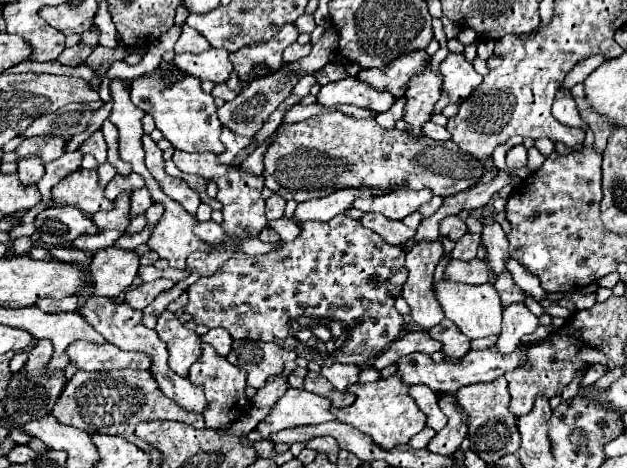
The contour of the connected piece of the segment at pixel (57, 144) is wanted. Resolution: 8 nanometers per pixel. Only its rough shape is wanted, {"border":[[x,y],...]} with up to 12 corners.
{"border":[[32,136],[18,146],[18,160],[30,154],[52,162],[64,154],[68,138]]}

